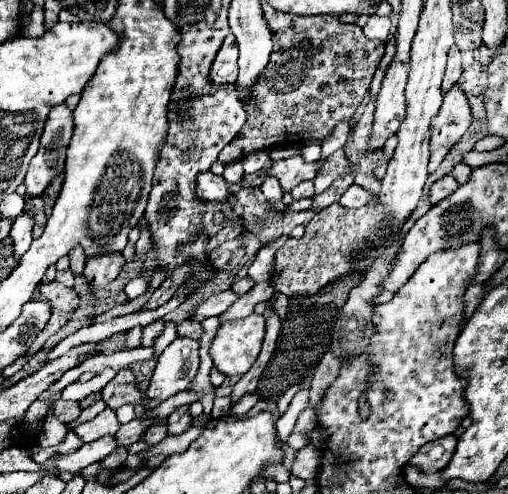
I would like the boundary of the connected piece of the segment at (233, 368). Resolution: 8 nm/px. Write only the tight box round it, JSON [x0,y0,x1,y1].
[210,315,264,375]

